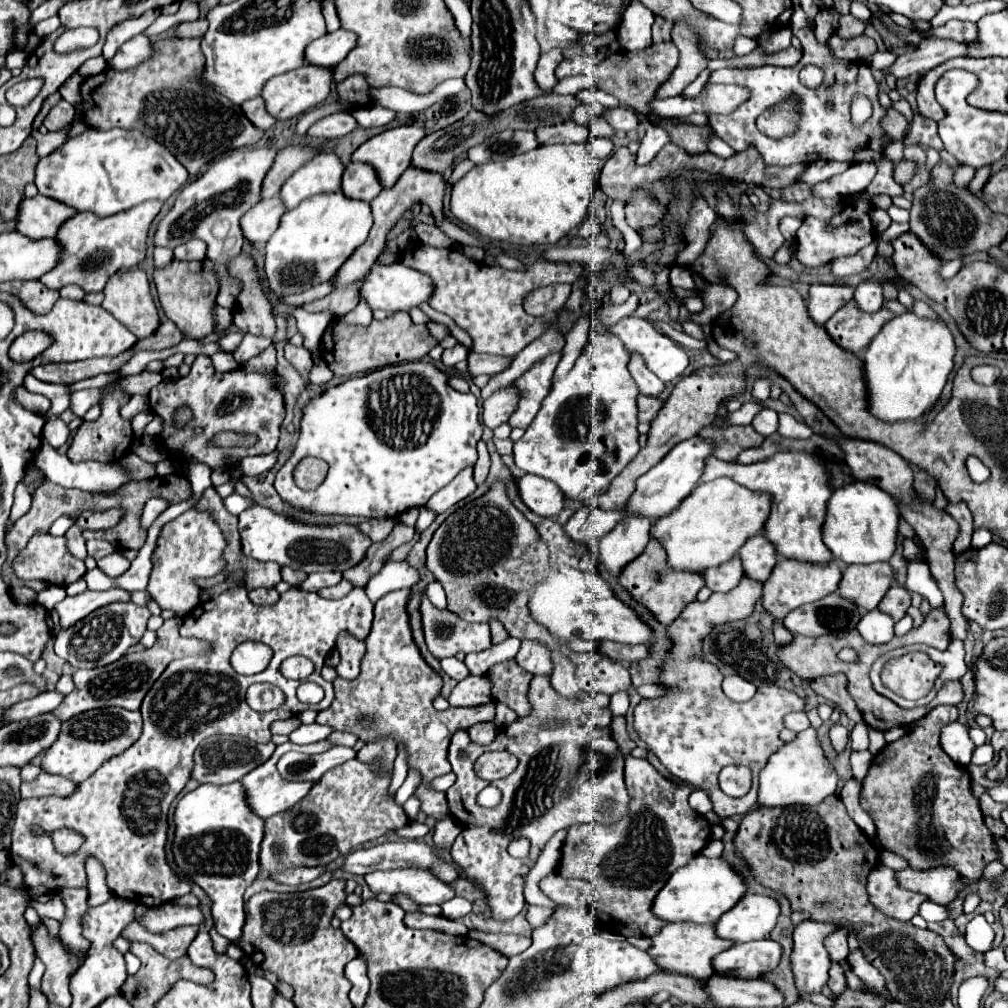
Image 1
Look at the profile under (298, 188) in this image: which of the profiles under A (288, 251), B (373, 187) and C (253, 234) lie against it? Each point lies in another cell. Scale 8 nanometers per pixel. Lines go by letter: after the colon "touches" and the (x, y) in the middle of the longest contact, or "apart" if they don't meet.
A: touches (312, 196)
B: touches (342, 177)
C: touches (283, 202)

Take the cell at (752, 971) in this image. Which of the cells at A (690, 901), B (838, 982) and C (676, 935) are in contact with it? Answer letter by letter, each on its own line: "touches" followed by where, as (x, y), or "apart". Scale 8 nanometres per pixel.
A: apart
B: apart
C: touches (718, 954)

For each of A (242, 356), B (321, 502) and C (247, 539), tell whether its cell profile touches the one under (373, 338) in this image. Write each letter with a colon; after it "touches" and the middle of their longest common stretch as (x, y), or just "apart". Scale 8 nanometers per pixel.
A: apart
B: touches (385, 366)
C: apart

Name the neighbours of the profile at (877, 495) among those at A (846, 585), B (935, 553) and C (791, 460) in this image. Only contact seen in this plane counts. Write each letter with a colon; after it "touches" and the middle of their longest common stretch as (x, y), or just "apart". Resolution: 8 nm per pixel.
A: touches (866, 563)
B: touches (899, 509)
C: touches (823, 524)

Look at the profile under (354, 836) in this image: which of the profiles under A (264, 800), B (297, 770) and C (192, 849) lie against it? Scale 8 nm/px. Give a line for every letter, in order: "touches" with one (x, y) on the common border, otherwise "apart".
A: touches (294, 805)
B: touches (336, 766)
C: touches (263, 832)

